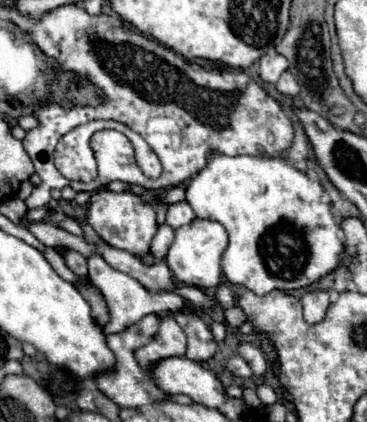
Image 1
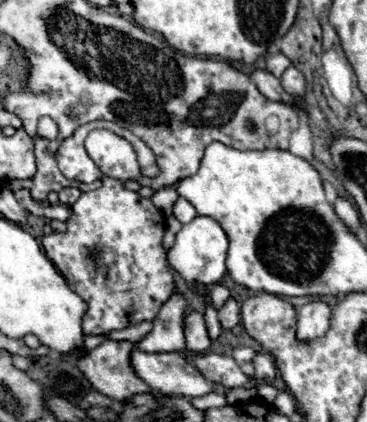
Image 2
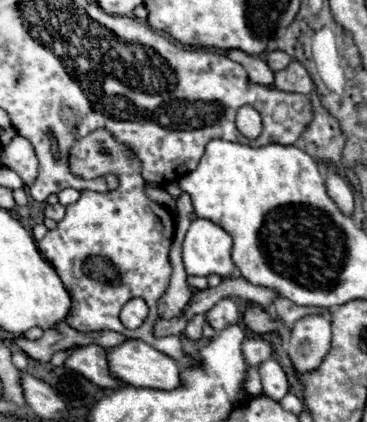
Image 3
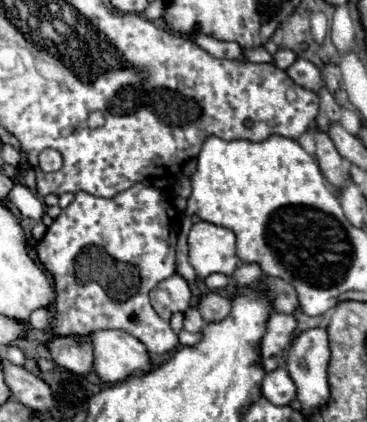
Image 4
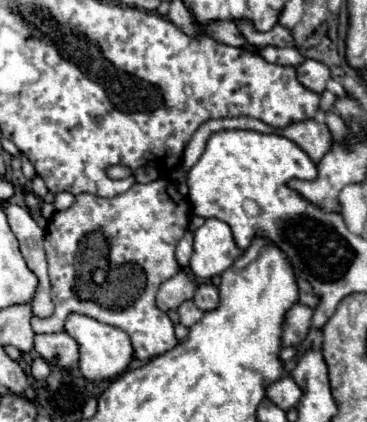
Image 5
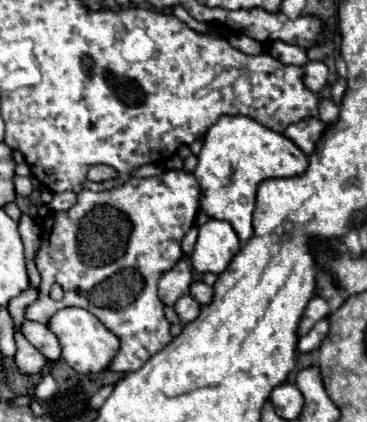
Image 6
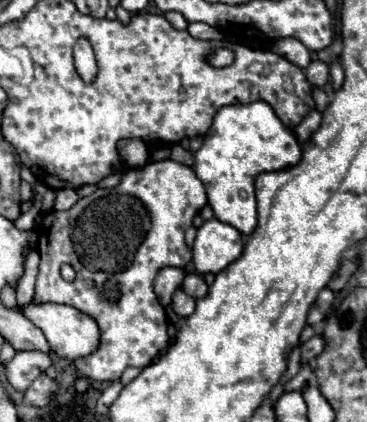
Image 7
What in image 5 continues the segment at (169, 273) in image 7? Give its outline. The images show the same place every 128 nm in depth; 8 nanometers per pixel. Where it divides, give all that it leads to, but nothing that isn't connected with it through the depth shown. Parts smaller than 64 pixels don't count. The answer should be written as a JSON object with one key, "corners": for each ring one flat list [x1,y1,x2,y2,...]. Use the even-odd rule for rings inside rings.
{"corners":[[180,270,176,276,168,278,164,284,160,284,160,290,156,296,158,308,164,312,176,310,182,302,186,302,194,296,194,290,196,290,196,284,192,282,192,278,184,270]]}

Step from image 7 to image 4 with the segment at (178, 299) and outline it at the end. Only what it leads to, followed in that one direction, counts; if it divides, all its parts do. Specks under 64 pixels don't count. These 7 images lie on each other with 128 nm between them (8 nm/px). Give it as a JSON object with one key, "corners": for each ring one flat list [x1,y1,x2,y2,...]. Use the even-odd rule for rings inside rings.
{"corners":[[190,306,186,312,184,312,184,330,188,332,200,332,204,326,204,320,198,312,196,306]]}

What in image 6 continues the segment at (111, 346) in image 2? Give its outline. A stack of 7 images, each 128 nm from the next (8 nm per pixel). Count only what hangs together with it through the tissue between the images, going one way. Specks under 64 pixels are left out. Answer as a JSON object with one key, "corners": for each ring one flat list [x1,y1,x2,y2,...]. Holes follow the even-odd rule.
{"corners":[[24,320,24,324,20,326,20,332,24,334,24,338,38,348,50,362,60,360,60,344,56,340,56,336,44,326,44,324,36,324,32,320]]}

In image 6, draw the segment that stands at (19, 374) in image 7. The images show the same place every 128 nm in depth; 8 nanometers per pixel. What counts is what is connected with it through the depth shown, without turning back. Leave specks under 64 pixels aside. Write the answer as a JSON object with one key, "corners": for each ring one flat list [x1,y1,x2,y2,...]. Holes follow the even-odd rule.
{"corners":[[16,332,16,344,20,354,20,364,16,364,16,368,20,370,20,374,28,374,28,376,38,374,48,360,20,332]]}

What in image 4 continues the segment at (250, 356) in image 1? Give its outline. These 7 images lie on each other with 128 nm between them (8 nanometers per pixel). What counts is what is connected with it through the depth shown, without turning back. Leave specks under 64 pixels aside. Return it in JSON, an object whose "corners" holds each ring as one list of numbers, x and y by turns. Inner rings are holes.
{"corners":[[284,368,268,372,262,380,262,394,276,406,286,406,296,398,296,386]]}

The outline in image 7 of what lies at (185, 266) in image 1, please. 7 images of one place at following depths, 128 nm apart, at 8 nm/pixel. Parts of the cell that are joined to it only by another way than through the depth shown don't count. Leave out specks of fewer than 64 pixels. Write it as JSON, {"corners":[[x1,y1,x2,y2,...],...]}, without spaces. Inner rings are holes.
{"corners":[[218,218,206,220,196,234,192,252,194,268,198,274,218,274,228,264,240,258,244,250,244,236,230,224]]}

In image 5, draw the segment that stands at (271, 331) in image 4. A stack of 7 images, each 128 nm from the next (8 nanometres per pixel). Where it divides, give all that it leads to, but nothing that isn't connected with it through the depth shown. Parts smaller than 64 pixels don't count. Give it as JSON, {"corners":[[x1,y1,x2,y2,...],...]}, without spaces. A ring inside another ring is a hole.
{"corners":[[296,304,288,314,286,314,286,322,284,322,284,334,282,334,282,344,284,346,292,346,292,344,300,344,308,330,310,330,310,320,312,320,314,308,308,308,304,304]]}

